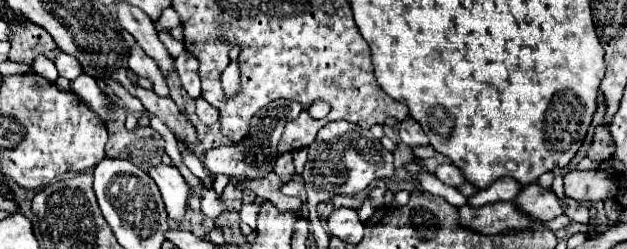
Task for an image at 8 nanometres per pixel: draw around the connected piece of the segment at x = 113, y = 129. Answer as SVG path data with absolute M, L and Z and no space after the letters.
M115 103L115 111L111 107L111 115L107 117L109 141L105 147L105 157L111 159L127 159L143 171L161 163L163 147L157 147L157 133L151 127L137 127L133 131L125 129L125 109Z

